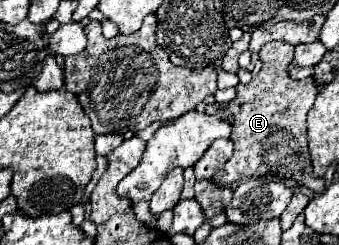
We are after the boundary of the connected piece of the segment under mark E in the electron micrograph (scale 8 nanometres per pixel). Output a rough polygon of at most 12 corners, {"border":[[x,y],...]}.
{"border":[[264,44],[260,72],[236,86],[232,158],[214,184],[292,178],[308,188],[314,78],[292,80],[294,46]]}

